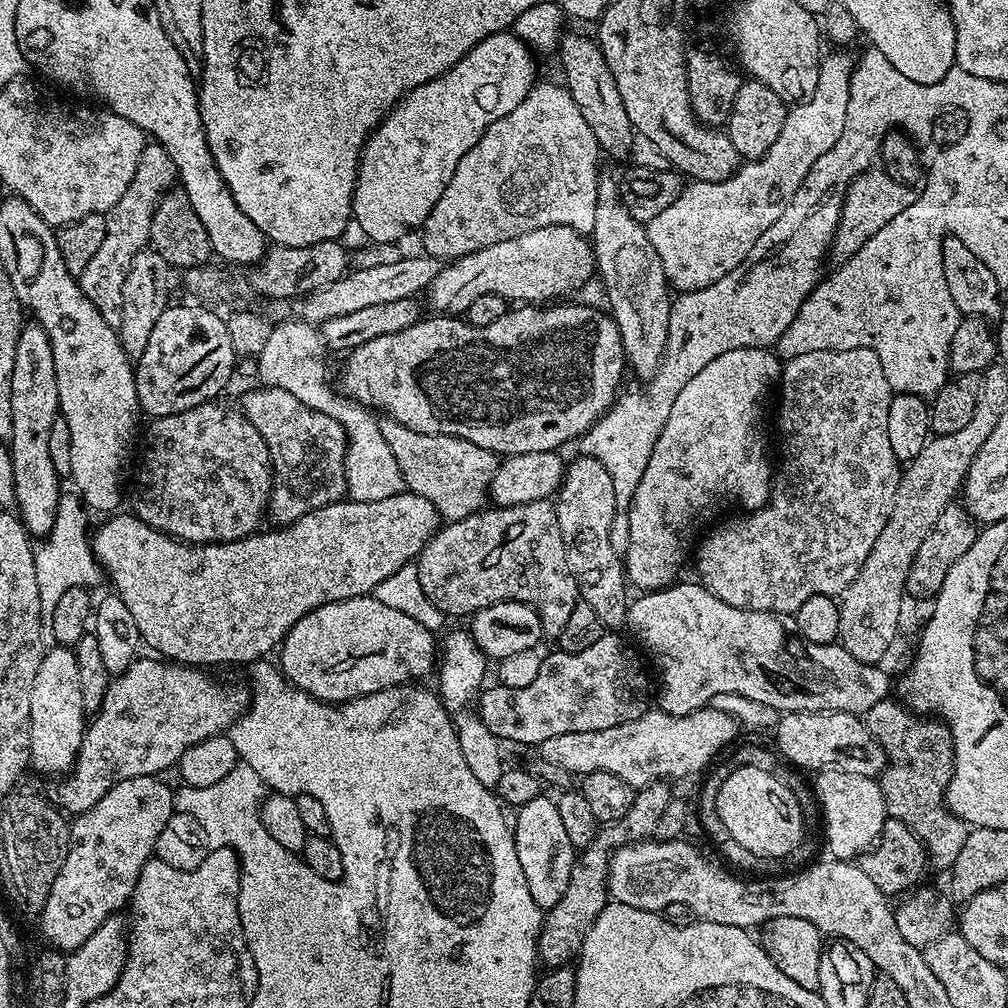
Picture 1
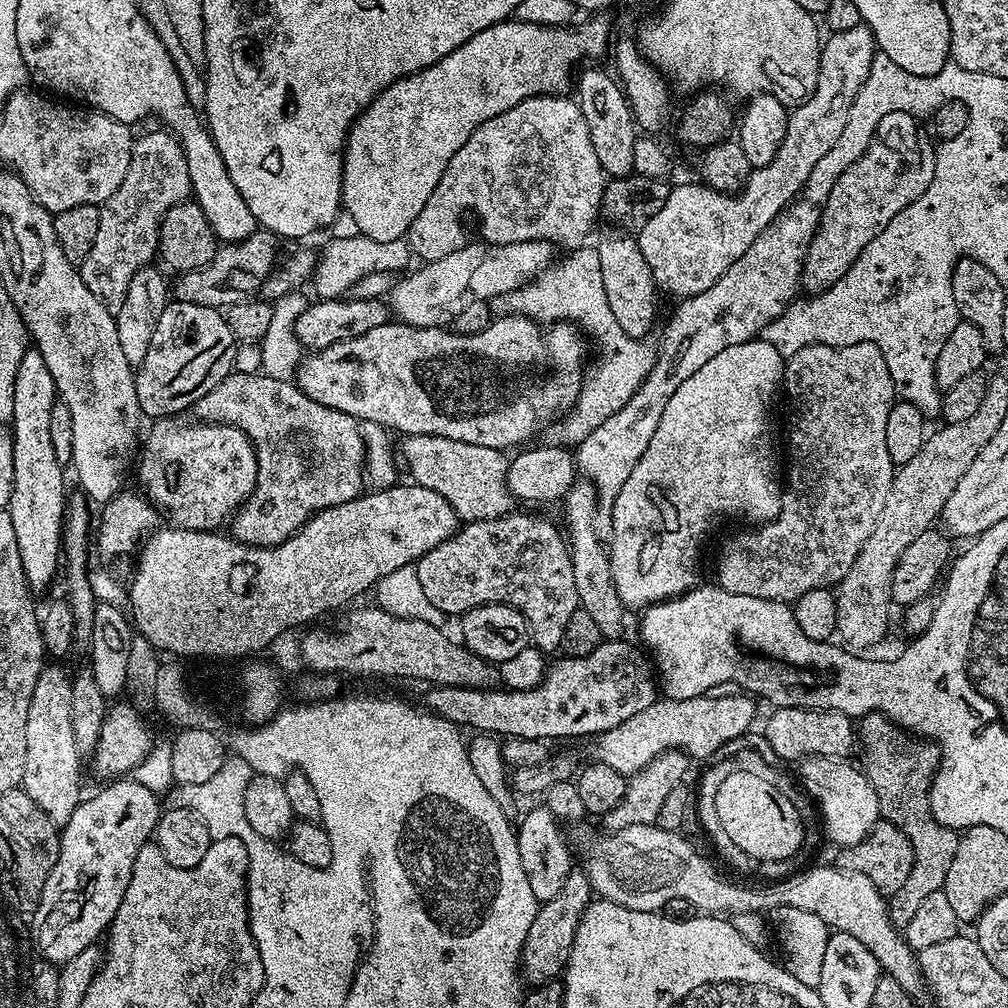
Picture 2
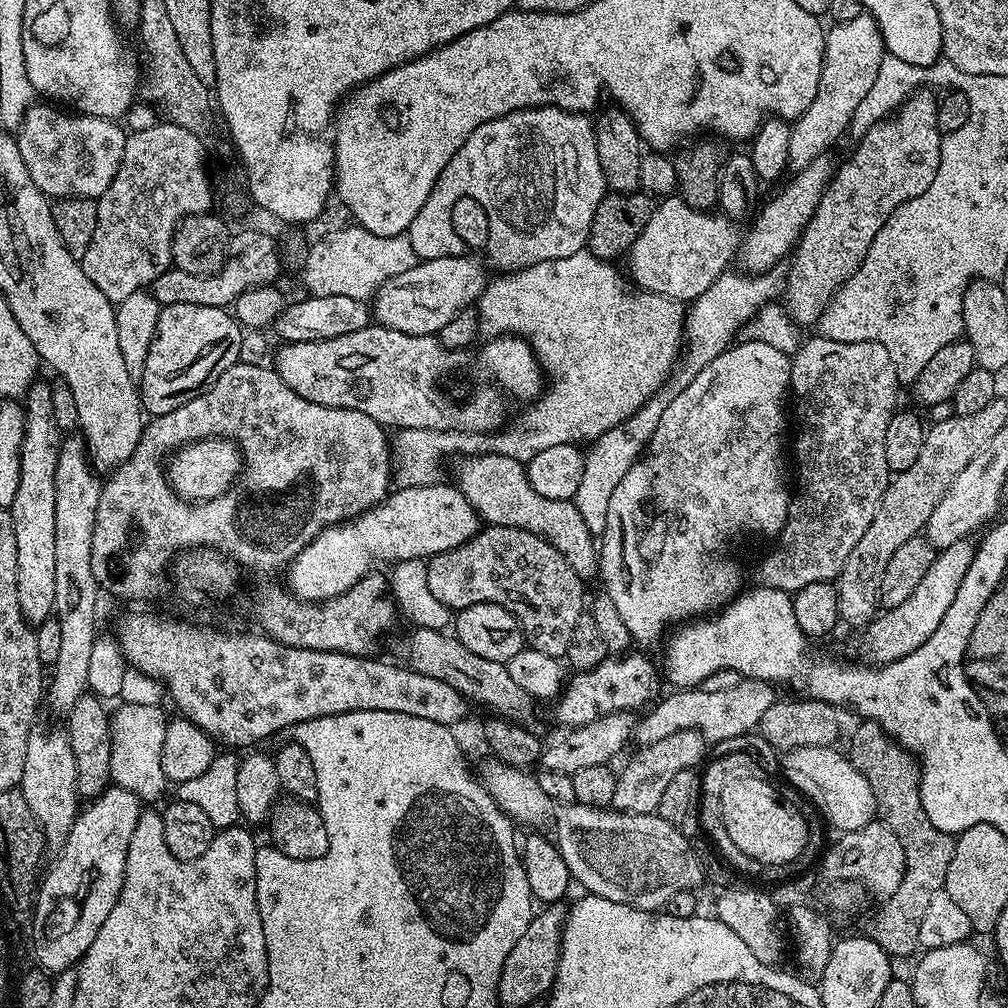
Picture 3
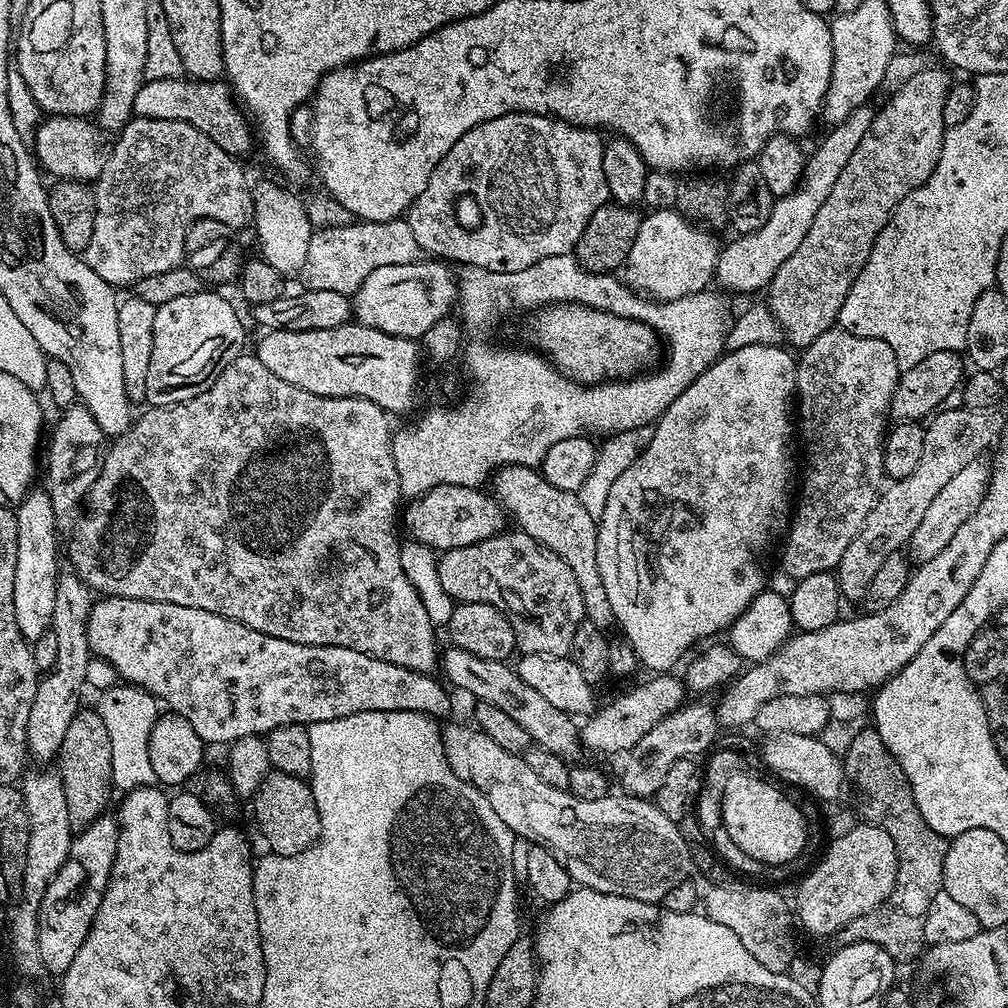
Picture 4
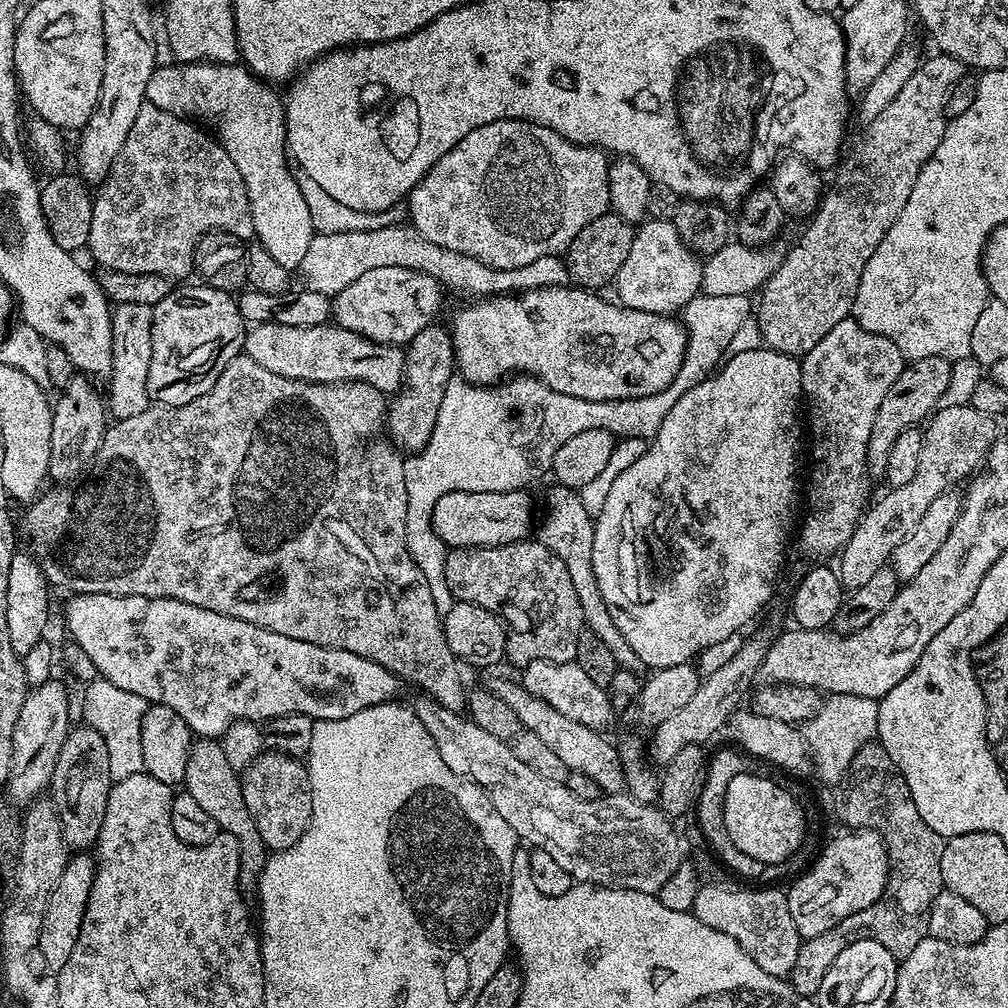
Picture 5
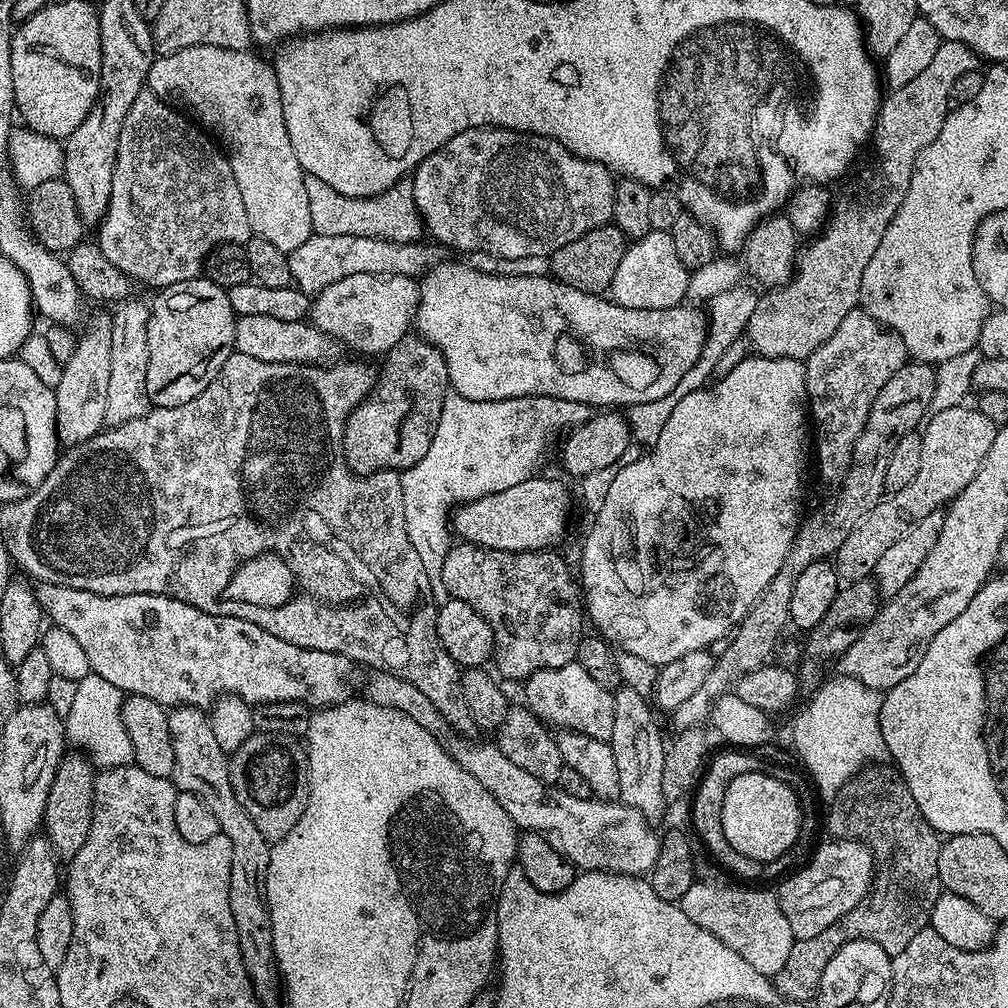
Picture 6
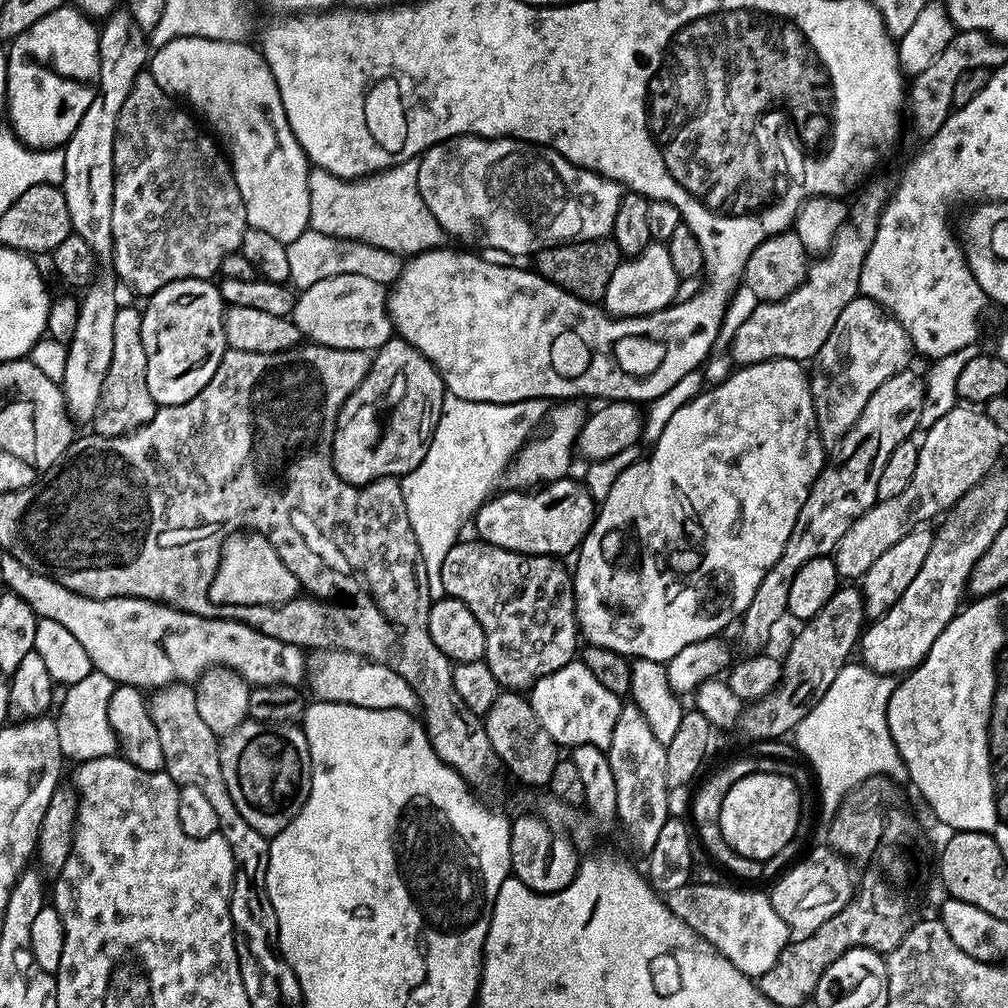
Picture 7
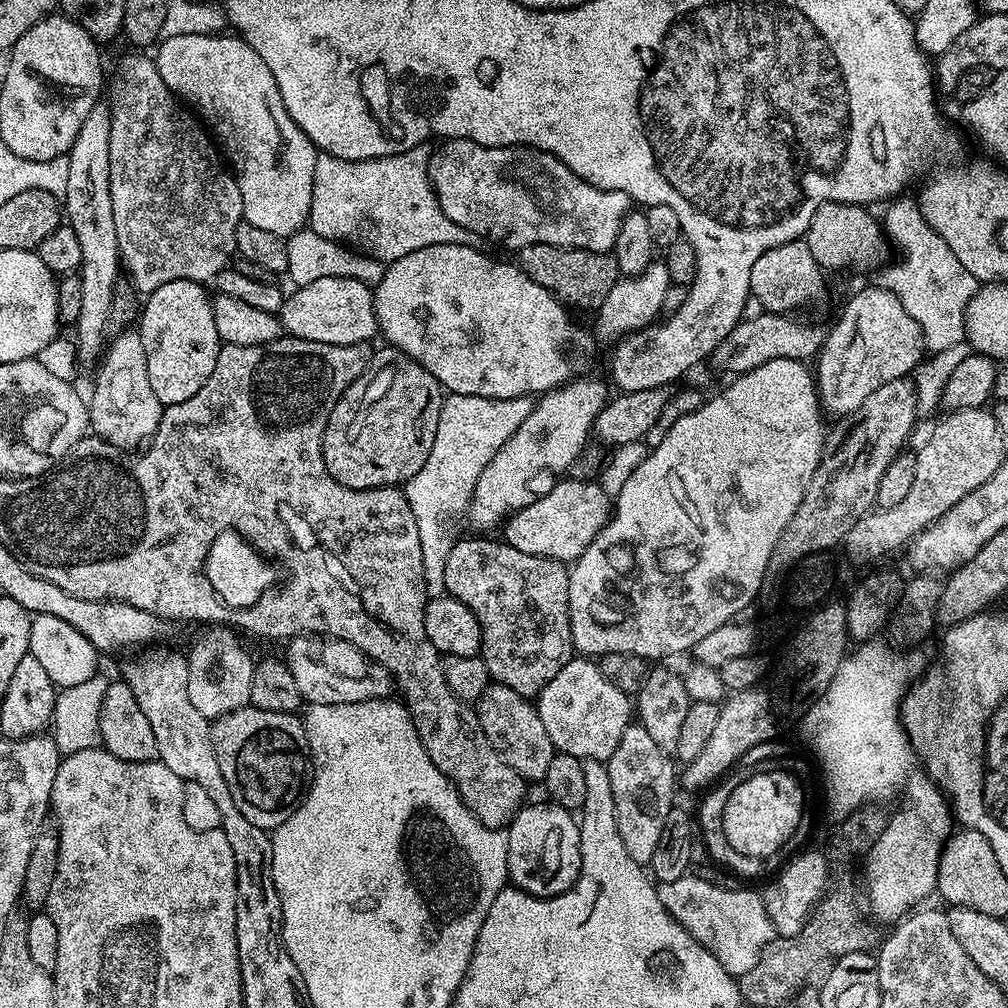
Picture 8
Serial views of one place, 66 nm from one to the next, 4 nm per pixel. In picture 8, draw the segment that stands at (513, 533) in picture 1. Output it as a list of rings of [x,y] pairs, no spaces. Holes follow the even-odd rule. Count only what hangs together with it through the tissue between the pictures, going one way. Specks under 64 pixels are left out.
[[[457,539],[450,550],[450,558],[446,558],[444,591],[465,604],[478,618],[479,655],[484,659],[489,677],[524,697],[535,698],[546,682],[550,682],[550,678],[554,678],[554,674],[558,674],[558,670],[574,656],[568,613],[569,569],[561,561],[522,554],[522,550],[514,550],[514,546],[496,540]]]

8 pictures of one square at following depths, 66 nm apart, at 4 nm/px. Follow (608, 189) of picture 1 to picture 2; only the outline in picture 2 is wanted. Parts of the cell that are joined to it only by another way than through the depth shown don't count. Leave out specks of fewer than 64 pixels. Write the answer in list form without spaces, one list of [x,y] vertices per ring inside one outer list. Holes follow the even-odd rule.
[[[631,235],[608,236],[595,245],[598,262],[602,262],[602,286],[606,286],[606,300],[614,318],[626,334],[637,338],[647,337],[647,332],[656,318],[656,296],[658,289],[646,258],[642,258],[639,243]]]

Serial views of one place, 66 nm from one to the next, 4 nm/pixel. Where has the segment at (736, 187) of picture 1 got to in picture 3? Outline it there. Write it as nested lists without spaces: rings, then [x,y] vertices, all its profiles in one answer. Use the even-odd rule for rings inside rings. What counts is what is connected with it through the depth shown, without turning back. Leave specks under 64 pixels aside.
[[[862,14],[858,18],[850,18],[850,22],[833,23],[831,27],[824,37],[818,94],[814,94],[814,102],[810,102],[810,106],[806,106],[806,110],[792,124],[788,147],[788,168],[792,170],[805,168],[814,158],[827,153],[828,147],[843,132],[851,129],[854,110],[858,110],[858,102],[862,102],[870,86],[874,86],[878,66],[882,66],[882,58],[886,54],[882,34],[870,15]],[[679,195],[661,199],[631,246],[632,276],[643,291],[685,302],[697,300],[737,259],[742,232],[736,228],[737,221],[712,210],[699,212]]]

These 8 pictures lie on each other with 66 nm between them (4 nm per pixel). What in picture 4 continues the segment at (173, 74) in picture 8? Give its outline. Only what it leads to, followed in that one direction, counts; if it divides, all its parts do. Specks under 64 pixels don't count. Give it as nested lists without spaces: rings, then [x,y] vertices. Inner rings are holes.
[[[164,76],[161,80],[145,79],[144,85],[138,90],[138,98],[134,98],[135,115],[142,118],[181,120],[202,130],[206,138],[218,142],[218,146],[222,146],[222,150],[226,150],[231,156],[243,157],[243,152],[251,150],[252,140],[254,144],[254,128],[231,87],[223,79],[183,79],[179,80],[176,76]],[[256,184],[254,188],[256,202],[256,219],[254,229],[260,239],[259,255],[278,274],[285,278],[299,277],[309,253],[311,236],[314,233],[308,217],[308,210],[303,199],[299,200],[292,192],[287,192],[280,184]]]

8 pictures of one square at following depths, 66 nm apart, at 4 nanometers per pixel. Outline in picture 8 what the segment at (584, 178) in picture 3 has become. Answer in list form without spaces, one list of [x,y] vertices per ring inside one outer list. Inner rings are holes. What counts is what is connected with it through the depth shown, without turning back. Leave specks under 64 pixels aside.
[[[448,138],[441,144],[444,145],[437,152],[431,153],[428,164],[428,180],[437,196],[438,206],[451,222],[467,228],[473,237],[485,236],[513,250],[545,244],[611,252],[614,238],[618,238],[618,226],[622,226],[622,218],[626,218],[634,204],[629,196],[622,194],[622,190],[602,190],[598,186],[590,186],[590,182],[578,178],[570,166],[554,158],[554,154],[537,148],[482,146],[467,138]]]

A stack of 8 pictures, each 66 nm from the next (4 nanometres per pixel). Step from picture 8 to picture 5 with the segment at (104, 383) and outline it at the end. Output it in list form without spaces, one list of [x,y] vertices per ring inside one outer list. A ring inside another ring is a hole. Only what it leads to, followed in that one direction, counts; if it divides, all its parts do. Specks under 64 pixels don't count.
[[[138,302],[117,304],[112,308],[112,375],[106,388],[106,408],[116,420],[134,418],[150,406],[148,399],[148,371],[150,370],[150,350],[152,349],[152,323],[154,314],[150,306],[138,306]]]

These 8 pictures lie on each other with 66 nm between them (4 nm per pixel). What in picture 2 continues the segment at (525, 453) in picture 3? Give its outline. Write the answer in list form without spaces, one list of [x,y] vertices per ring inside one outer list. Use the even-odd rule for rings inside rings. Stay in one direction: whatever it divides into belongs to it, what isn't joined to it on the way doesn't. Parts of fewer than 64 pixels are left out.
[[[595,247],[573,248],[565,256],[568,256],[565,260],[557,259],[549,264],[521,288],[497,296],[494,304],[501,313],[527,316],[541,326],[571,322],[583,329],[591,339],[592,336],[596,339],[596,344],[600,347],[600,361],[593,372],[591,369],[587,373],[575,406],[558,420],[560,429],[556,436],[560,440],[557,441],[564,446],[575,446],[593,430],[598,430],[598,426],[602,426],[610,414],[618,414],[618,410],[630,402],[630,398],[650,374],[656,352],[653,345],[651,348],[644,344],[648,342],[643,339],[626,334],[626,330],[622,330],[618,324],[618,318],[614,318],[614,310],[610,310],[610,302],[606,300],[606,286],[602,286],[602,262],[598,262]]]

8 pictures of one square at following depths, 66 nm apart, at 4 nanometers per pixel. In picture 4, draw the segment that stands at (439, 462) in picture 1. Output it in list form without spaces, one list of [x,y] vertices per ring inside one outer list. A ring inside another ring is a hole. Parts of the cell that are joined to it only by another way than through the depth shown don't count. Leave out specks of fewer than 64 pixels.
[[[506,464],[496,469],[490,480],[490,492],[496,503],[510,517],[511,523],[512,520],[516,523],[513,525],[519,531],[530,534],[530,538],[534,538],[534,542],[546,546],[546,550],[554,550],[554,554],[558,554],[562,558],[562,562],[566,562],[566,566],[570,566],[570,571],[578,581],[578,590],[582,590],[585,617],[591,620],[594,626],[605,630],[611,629],[610,626],[613,627],[616,624],[616,615],[610,606],[606,586],[602,582],[602,570],[598,570],[598,522],[594,518],[590,518],[586,506],[582,506],[580,493],[558,490],[556,486],[550,486],[550,482],[546,482],[544,475],[536,468],[526,468],[517,464]]]

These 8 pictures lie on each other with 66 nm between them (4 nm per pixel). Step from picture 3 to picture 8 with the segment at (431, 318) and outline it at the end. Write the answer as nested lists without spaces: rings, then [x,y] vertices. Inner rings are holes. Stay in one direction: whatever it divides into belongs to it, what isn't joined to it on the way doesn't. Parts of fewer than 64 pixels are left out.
[[[318,278],[318,282],[301,284],[295,291],[278,313],[280,327],[287,335],[327,344],[366,344],[373,339],[372,335],[377,335],[373,289],[358,282],[358,278]]]

